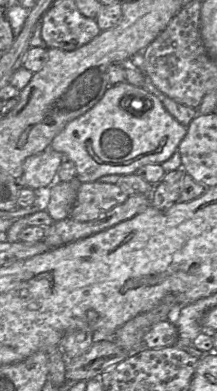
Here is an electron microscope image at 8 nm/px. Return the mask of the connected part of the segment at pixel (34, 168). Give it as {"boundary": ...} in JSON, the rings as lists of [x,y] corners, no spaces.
{"boundary":[[[51,148],[28,157],[23,165],[23,174],[17,179],[20,187],[40,189],[50,187],[57,180],[57,173],[64,156]]]}

